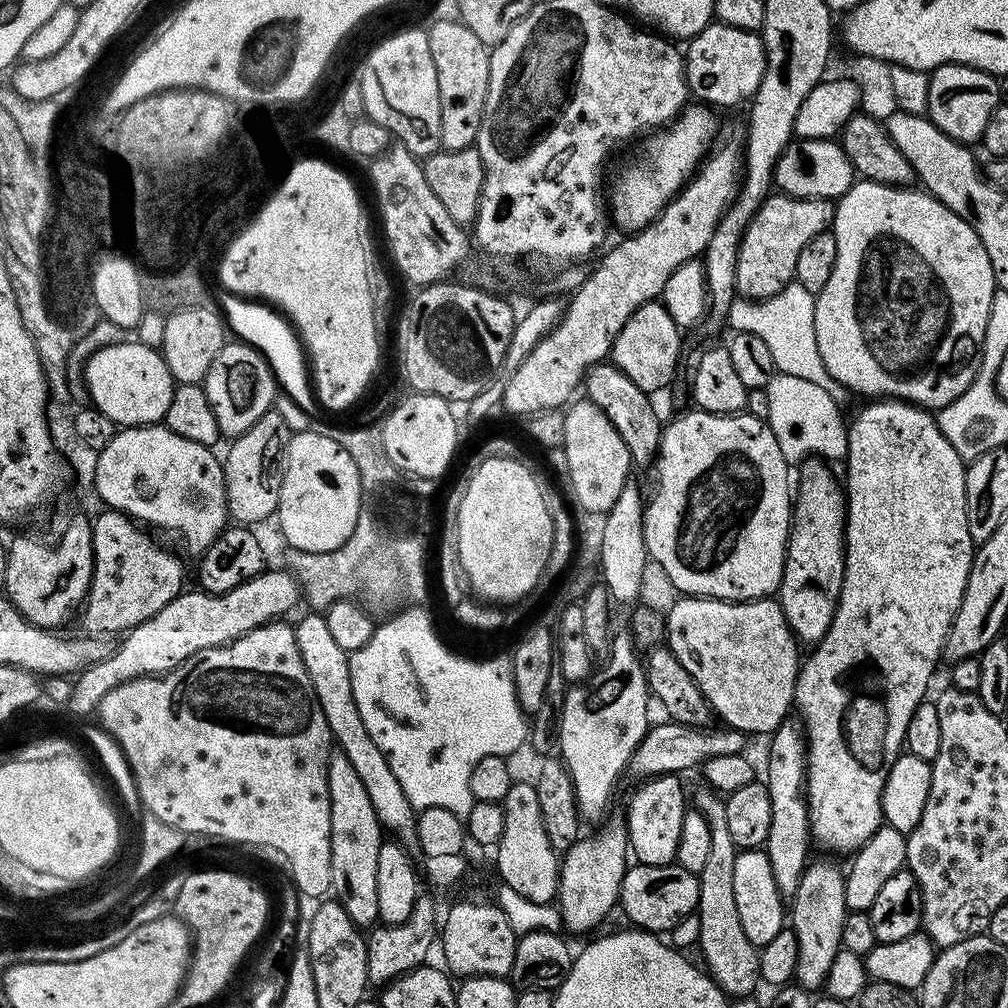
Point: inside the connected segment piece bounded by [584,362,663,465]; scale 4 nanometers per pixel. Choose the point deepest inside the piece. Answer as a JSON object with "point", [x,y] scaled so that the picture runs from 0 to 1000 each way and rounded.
{"point":[625,407]}

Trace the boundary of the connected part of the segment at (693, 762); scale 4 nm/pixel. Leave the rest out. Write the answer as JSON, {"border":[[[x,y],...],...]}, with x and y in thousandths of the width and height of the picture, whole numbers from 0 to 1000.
{"border":[[[659,714],[659,717],[653,719],[650,717],[644,721],[637,736],[623,754],[622,765],[635,770],[634,772],[666,770],[676,768],[675,766],[679,766],[682,762],[687,762],[692,758],[693,760],[697,759],[707,751],[732,749],[740,744],[741,727],[730,723],[715,723],[710,726],[698,725],[693,721],[677,719],[666,714]]]}

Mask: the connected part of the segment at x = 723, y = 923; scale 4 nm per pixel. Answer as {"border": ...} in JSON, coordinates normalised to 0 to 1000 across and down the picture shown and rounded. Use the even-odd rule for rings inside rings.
{"border":[[[702,782],[686,787],[689,805],[695,806],[704,819],[704,852],[692,866],[694,882],[689,908],[694,909],[694,944],[698,947],[697,959],[707,974],[723,990],[742,988],[755,975],[754,946],[740,931],[736,914],[732,912],[732,899],[728,895],[728,851],[732,844],[728,831],[724,831],[724,819],[720,819],[718,794],[710,791]]]}

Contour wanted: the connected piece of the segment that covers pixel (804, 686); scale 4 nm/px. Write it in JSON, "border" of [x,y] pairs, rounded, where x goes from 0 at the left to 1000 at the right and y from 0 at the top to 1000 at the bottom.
{"border":[[[869,395],[861,401],[849,414],[844,415],[841,424],[842,442],[837,455],[839,474],[837,473],[839,497],[839,527],[837,538],[837,576],[833,599],[829,602],[827,617],[813,638],[805,644],[806,649],[795,658],[794,667],[790,671],[789,705],[794,705],[797,728],[801,739],[800,761],[800,793],[802,796],[802,824],[805,832],[810,833],[817,841],[825,845],[848,846],[871,823],[877,813],[875,804],[875,784],[881,771],[883,760],[894,749],[898,741],[899,720],[903,720],[903,708],[912,698],[918,697],[921,678],[925,675],[925,666],[929,658],[934,658],[937,649],[937,638],[944,624],[946,613],[950,609],[950,601],[954,601],[954,593],[958,585],[960,570],[964,564],[966,541],[962,534],[962,522],[958,518],[958,457],[952,453],[950,446],[942,442],[942,438],[929,422],[928,412],[900,397]]]}

